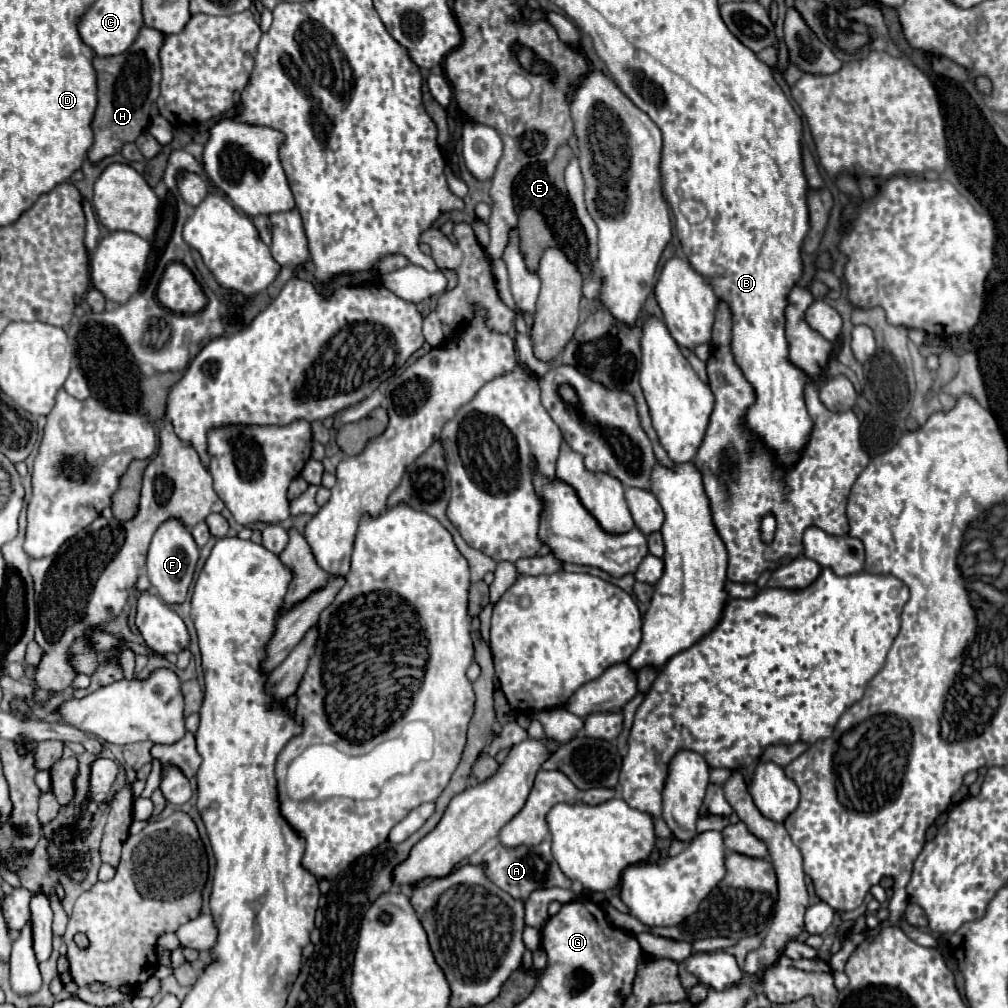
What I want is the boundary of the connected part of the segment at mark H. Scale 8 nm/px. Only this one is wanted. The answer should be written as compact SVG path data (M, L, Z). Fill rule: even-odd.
M141 26L137 40L119 56L111 58L93 58L93 68L97 72L97 110L91 122L93 146L89 150L89 160L99 162L105 156L111 156L121 150L125 142L133 142L149 124L149 108L159 96L161 82L161 62L159 50L163 46L165 34L155 28Z

